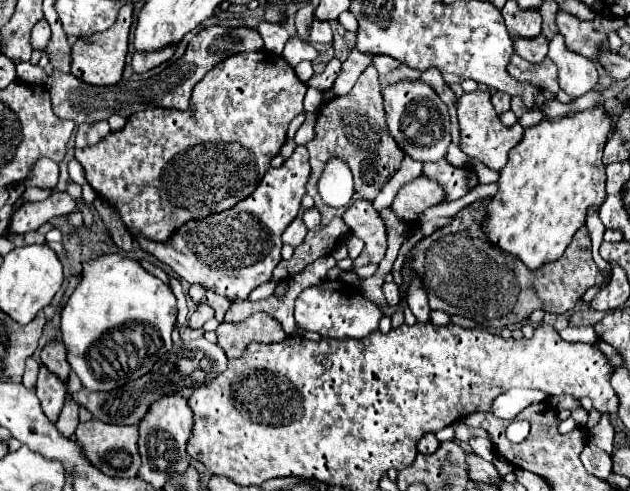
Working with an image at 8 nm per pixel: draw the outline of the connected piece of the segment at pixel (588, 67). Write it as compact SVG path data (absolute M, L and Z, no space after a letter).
M557 32L549 42L549 54L547 54L559 68L559 86L563 92L567 92L571 98L583 96L597 84L597 68L595 62L589 58L575 54L569 50Z

